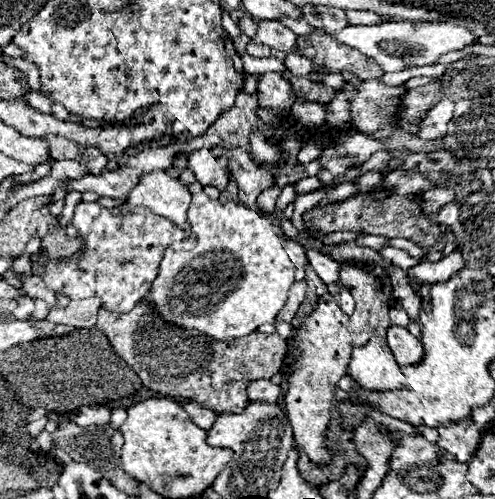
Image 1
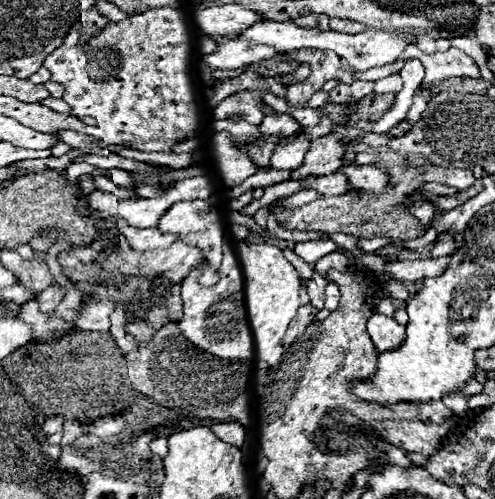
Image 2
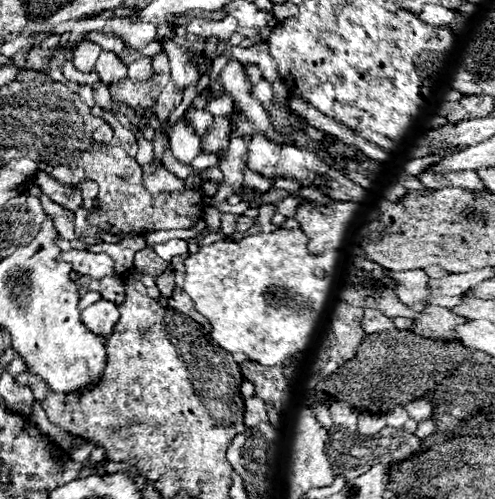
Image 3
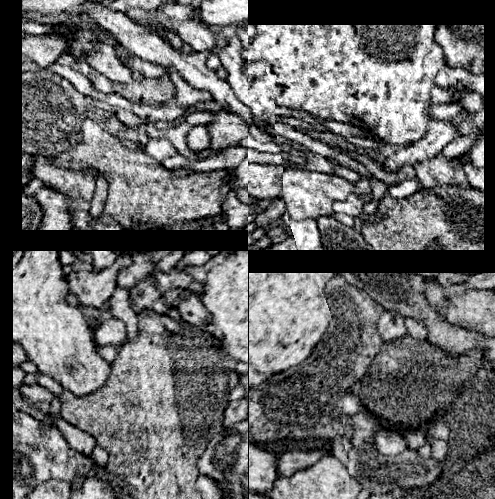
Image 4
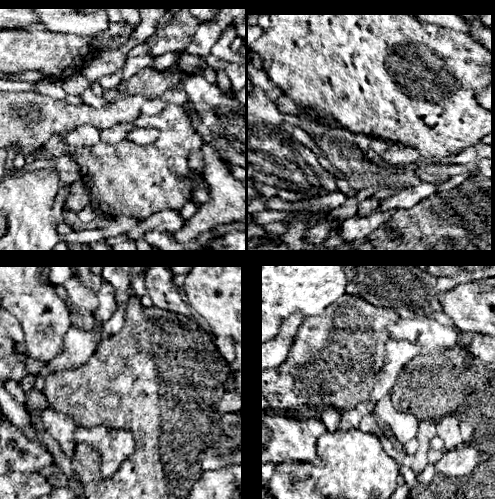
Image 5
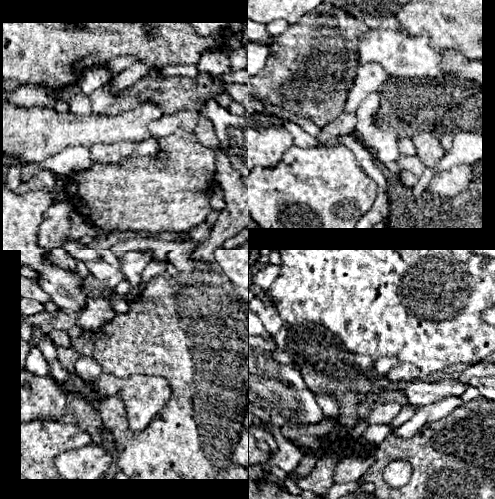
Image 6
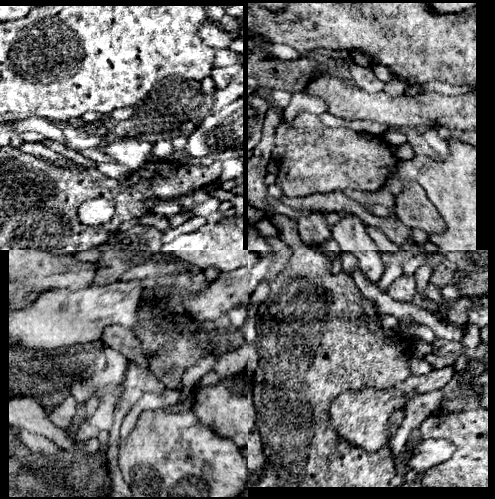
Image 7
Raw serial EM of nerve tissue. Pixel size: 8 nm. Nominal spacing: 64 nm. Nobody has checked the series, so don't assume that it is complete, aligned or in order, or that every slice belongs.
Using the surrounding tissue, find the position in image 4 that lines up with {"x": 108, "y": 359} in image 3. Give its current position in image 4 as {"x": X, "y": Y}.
{"x": 115, "y": 376}

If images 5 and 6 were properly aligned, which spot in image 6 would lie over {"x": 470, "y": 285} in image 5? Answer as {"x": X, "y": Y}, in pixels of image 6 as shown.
{"x": 434, "y": 1}

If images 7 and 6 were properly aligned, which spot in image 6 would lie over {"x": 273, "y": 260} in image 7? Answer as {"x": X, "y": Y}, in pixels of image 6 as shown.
{"x": 240, "y": 262}

